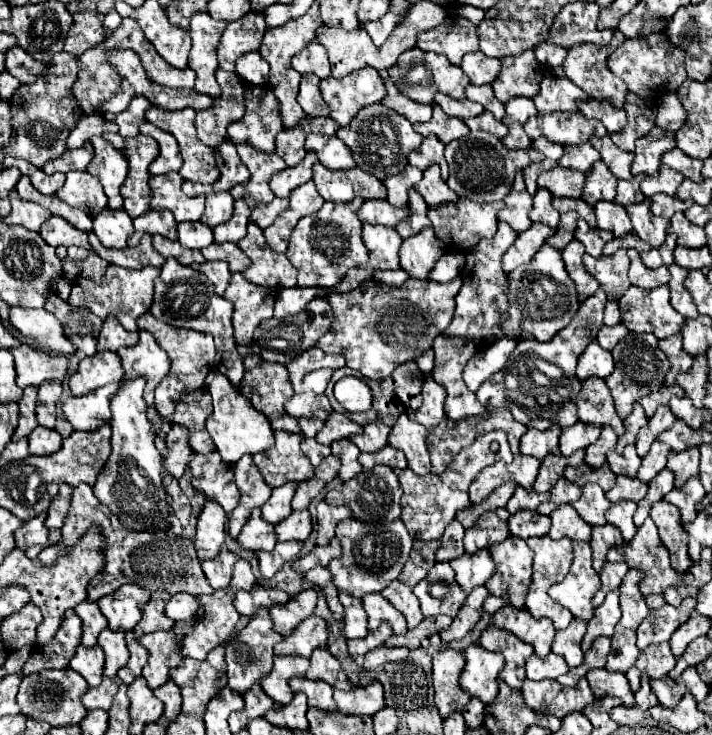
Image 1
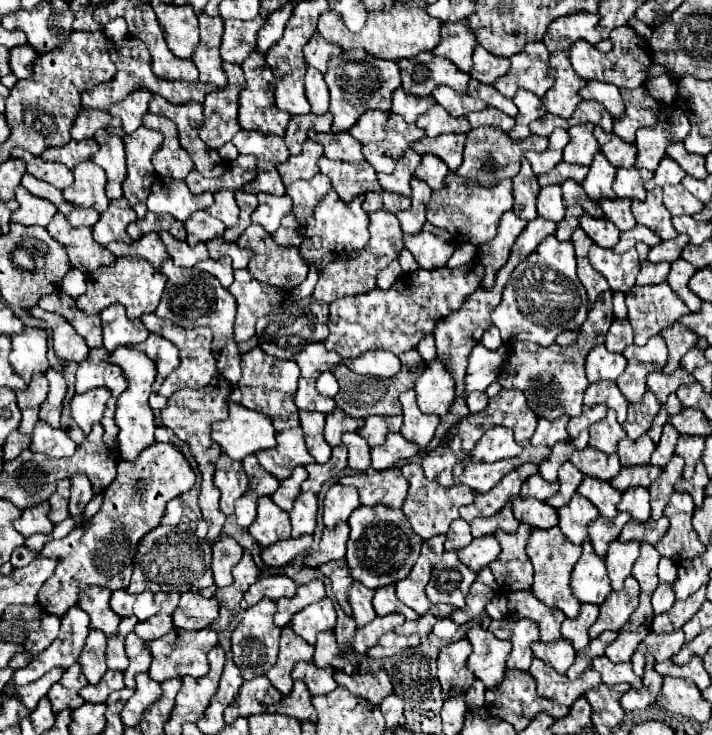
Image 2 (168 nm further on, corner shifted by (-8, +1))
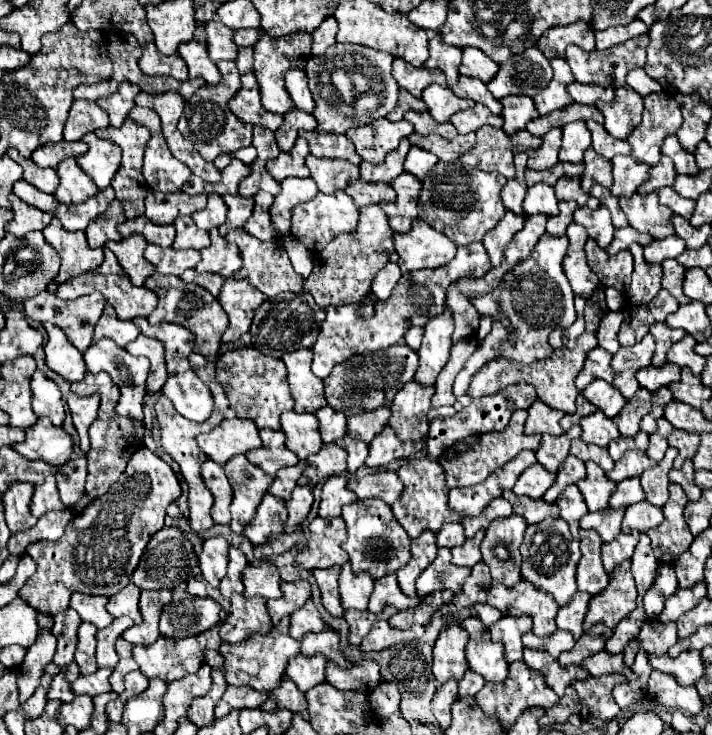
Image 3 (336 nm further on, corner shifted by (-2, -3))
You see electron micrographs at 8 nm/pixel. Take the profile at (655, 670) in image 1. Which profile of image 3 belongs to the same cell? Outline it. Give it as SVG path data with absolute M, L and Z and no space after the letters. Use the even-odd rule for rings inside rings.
M657 618L643 624L639 636L631 640L631 644L625 648L625 664L631 668L635 654L639 650L645 650L647 654L663 656L667 650L677 642L677 626L675 624L659 624Z

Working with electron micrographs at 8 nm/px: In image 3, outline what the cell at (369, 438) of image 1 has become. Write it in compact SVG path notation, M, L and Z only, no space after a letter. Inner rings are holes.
M377 408L373 412L355 414L347 418L347 434L353 440L361 440L369 444L379 432L383 432L385 426L389 426L391 410L389 408Z

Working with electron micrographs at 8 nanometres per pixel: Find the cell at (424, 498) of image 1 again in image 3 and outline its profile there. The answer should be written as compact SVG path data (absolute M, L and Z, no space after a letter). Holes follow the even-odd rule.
M427 456L411 460L411 462L403 464L397 470L397 476L403 482L405 490L403 490L401 498L391 508L393 508L395 518L399 520L399 524L407 530L409 538L415 540L423 532L427 532L427 530L431 530L433 534L437 534L443 524L447 524L447 522L461 522L461 516L447 506L449 488L445 486L443 468L439 468L439 462L435 462L435 460L427 458Z

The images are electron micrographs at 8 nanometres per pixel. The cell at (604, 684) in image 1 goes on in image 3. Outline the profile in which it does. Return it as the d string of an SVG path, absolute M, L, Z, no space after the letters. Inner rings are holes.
M597 652L595 656L589 656L583 664L581 664L593 678L601 678L605 674L623 674L627 676L627 680L633 680L635 674L623 664L623 654L619 656L611 656L609 652Z

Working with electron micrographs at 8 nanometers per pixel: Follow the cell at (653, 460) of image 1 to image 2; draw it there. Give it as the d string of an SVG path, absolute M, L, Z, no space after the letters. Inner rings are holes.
M667 422L665 428L663 428L663 436L661 436L661 440L657 442L657 448L655 448L653 456L651 456L651 464L663 468L663 466L669 462L669 458L673 456L673 452L675 452L677 438L679 438L679 432Z

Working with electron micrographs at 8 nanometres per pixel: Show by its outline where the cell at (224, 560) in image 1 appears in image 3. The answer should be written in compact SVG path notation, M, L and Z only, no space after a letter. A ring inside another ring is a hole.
M223 536L209 538L201 546L201 554L199 554L201 572L205 582L211 584L213 588L219 588L227 572L227 562L229 562L227 554L229 554L229 542Z

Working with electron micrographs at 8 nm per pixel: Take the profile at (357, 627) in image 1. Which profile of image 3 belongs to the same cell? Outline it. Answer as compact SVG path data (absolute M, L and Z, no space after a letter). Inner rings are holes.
M343 564L339 576L339 594L343 610L367 610L371 592L373 592L371 576L367 576L365 572L353 574L351 566Z

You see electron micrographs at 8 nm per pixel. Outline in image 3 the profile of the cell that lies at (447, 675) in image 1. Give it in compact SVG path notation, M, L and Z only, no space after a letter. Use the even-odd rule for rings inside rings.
M449 624L437 638L433 648L433 674L445 684L447 680L461 680L467 670L465 660L467 632L459 624Z

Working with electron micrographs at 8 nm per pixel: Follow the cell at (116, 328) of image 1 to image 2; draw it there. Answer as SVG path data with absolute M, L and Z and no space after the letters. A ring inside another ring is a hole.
M121 304L107 306L99 316L103 326L103 346L109 352L115 350L117 346L139 344L149 336L149 330L143 326L143 322L139 318L137 320L129 318Z

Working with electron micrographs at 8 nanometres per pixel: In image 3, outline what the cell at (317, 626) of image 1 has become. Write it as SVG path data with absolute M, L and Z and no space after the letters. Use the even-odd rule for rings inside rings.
M307 600L307 604L303 604L303 608L299 608L297 612L291 614L289 634L295 640L301 640L307 632L321 632L323 628L325 628L325 622L321 620L319 610L317 610L313 600Z

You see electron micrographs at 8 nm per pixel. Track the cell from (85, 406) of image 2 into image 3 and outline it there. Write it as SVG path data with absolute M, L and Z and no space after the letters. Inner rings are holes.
M69 394L67 396L67 404L69 404L69 410L71 410L71 416L73 416L73 426L79 434L79 448L83 452L89 450L89 436L87 436L87 430L91 426L91 422L95 420L97 416L97 408L99 408L99 396L93 394L93 396L77 396L77 394Z

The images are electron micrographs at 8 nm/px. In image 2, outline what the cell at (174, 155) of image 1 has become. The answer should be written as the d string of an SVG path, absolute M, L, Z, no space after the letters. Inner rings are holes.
M147 112L143 116L143 126L153 128L153 130L163 134L161 148L153 154L155 172L159 176L183 180L191 172L193 160L189 160L189 154L181 148L181 144L177 140L177 126L169 118L157 116L157 114L151 114L151 112Z

